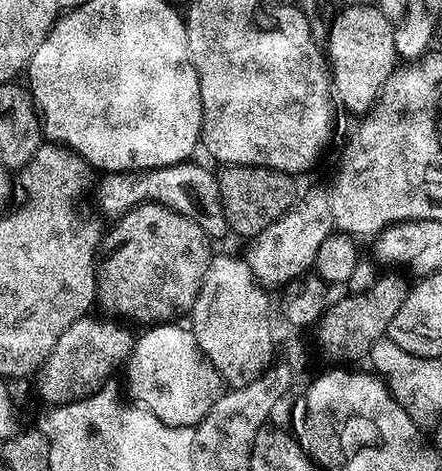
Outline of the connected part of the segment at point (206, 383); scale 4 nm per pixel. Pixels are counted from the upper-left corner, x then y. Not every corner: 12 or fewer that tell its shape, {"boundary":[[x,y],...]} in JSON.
{"boundary":[[190,329],[136,337],[134,397],[164,424],[193,426],[223,381]]}

